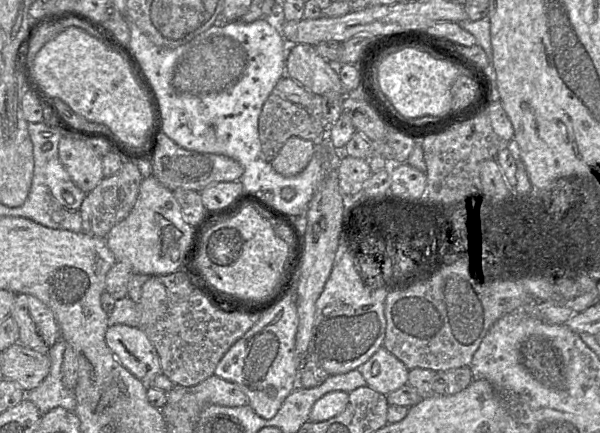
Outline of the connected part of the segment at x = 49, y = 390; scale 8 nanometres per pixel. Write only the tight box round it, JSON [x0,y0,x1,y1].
[24,338,76,414]

